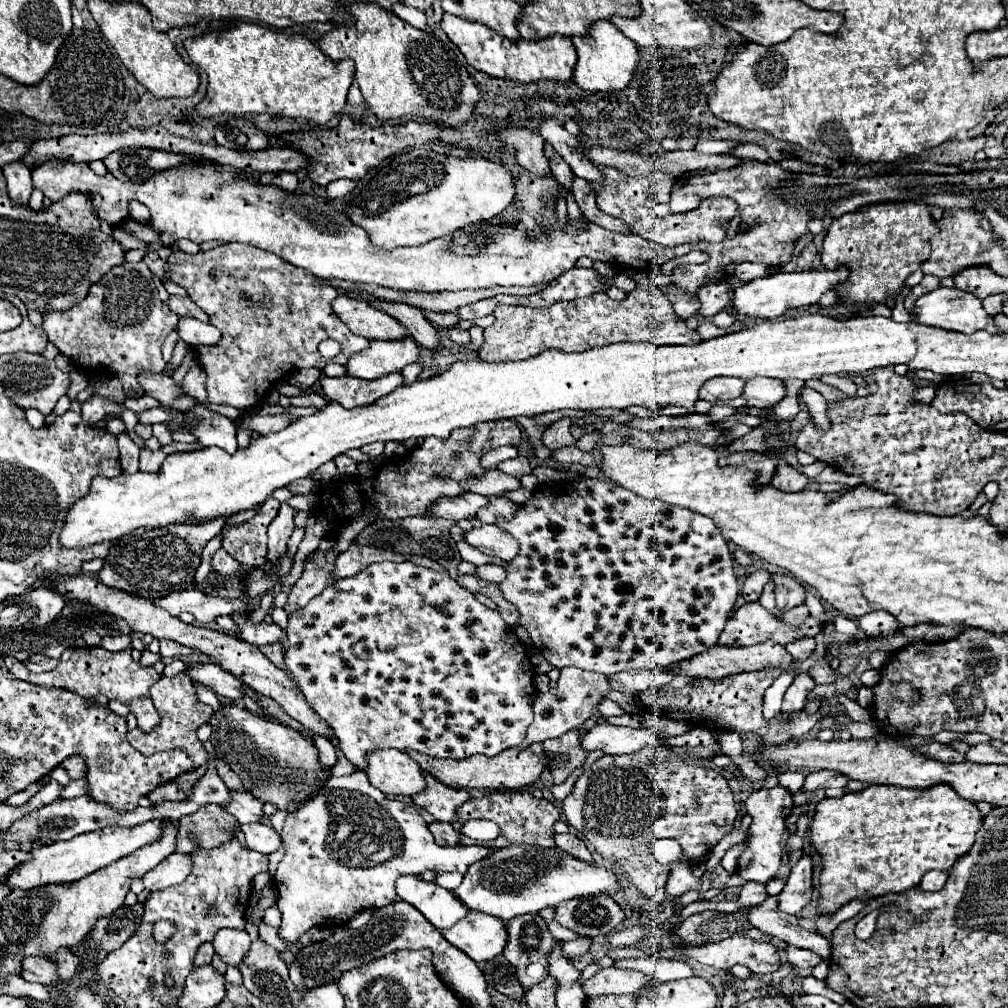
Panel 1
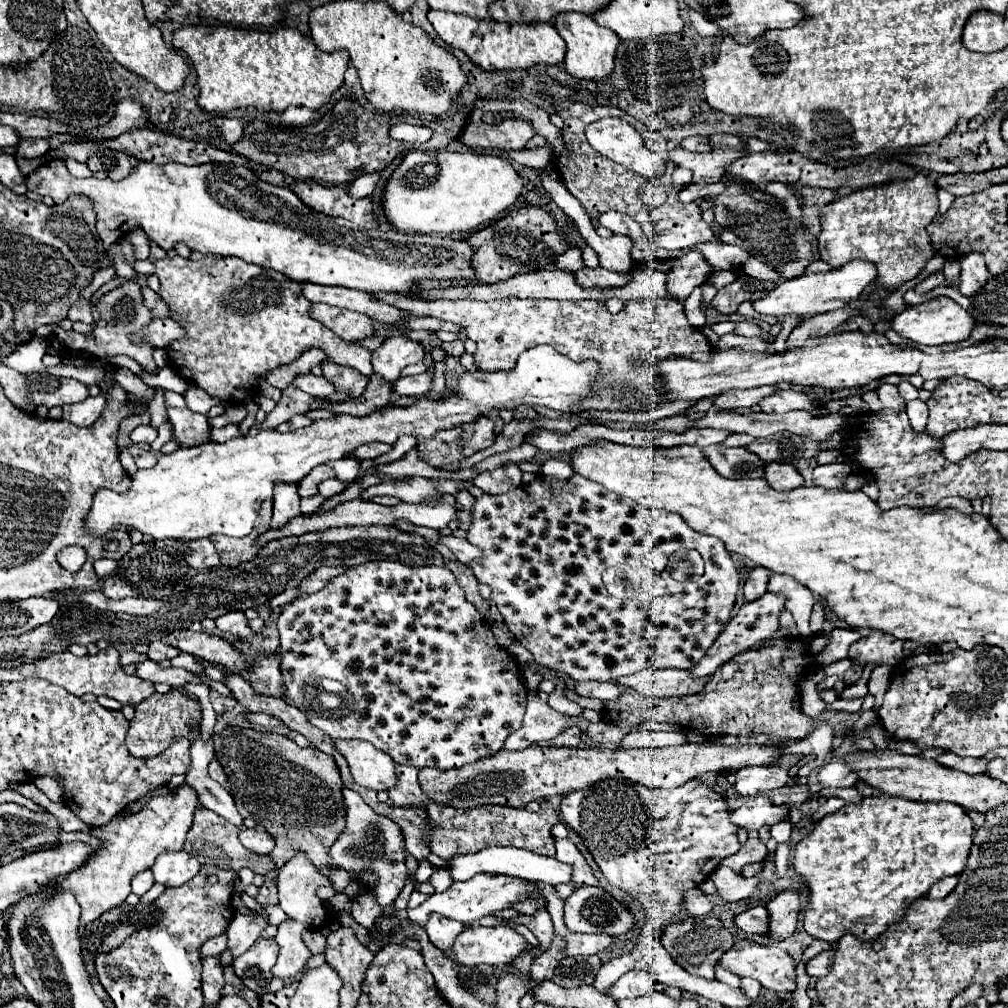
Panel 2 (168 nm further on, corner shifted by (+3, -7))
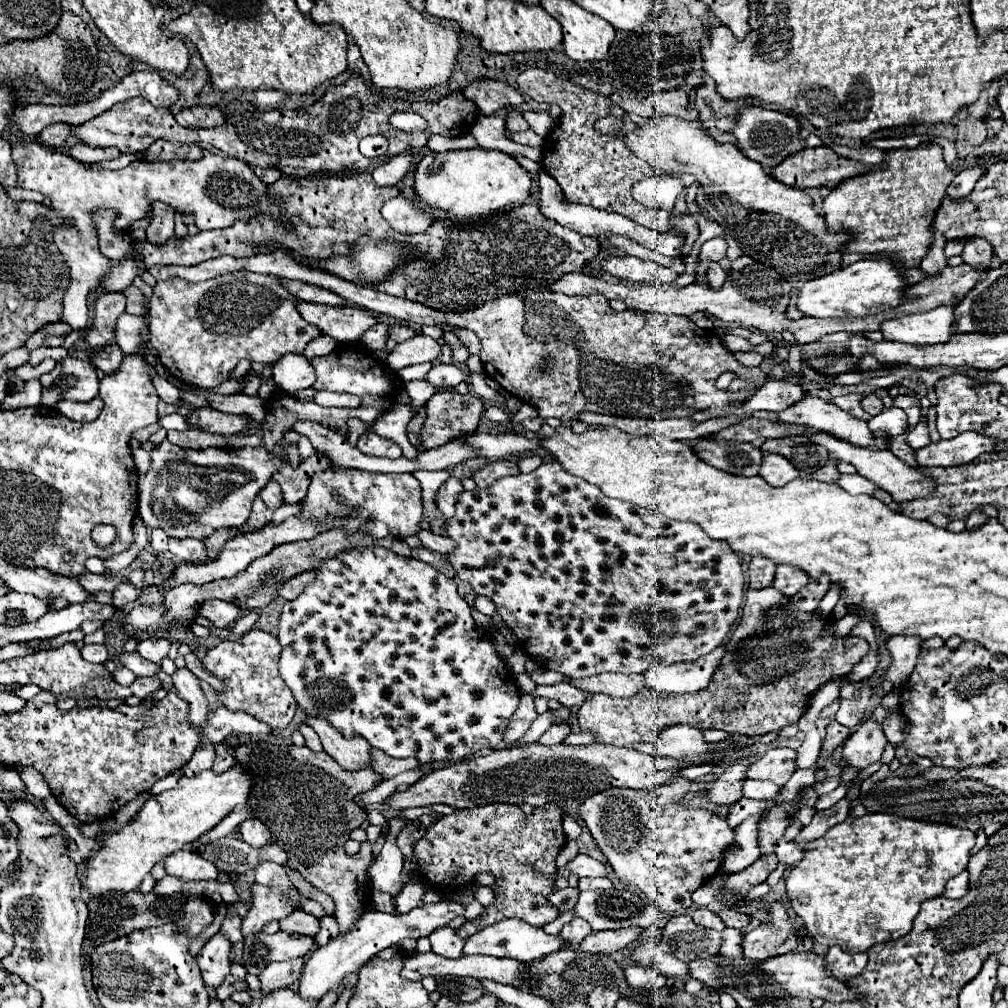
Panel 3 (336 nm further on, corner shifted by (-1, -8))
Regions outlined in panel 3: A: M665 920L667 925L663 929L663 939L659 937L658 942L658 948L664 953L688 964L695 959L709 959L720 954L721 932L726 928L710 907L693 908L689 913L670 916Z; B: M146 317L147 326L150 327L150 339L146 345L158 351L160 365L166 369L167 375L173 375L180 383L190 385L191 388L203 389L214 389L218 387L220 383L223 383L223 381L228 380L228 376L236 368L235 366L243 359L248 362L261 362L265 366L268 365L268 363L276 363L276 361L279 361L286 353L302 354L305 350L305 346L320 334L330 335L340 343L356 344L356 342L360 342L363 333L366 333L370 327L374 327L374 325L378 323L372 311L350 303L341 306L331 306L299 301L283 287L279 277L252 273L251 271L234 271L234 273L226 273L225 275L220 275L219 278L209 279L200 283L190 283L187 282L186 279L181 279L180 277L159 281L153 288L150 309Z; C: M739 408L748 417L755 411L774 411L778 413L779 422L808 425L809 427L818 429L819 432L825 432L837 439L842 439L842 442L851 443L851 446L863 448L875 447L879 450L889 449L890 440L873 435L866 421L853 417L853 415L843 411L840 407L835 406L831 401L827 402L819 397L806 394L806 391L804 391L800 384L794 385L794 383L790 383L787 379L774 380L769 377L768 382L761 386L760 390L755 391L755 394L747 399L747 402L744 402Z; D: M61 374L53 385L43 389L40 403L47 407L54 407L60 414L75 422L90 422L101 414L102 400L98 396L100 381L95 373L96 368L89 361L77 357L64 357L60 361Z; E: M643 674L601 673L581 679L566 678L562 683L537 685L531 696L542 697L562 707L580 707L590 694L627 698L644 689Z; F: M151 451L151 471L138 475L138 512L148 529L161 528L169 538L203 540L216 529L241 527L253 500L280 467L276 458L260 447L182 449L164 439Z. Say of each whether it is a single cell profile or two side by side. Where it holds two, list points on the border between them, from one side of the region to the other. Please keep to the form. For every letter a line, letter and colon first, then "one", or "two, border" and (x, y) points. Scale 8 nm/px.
A: two, border (689, 913), (696, 925), (720, 932)
B: two, border (297, 300), (295, 304), (296, 310), (320, 333)
C: two, border (806, 394), (802, 399), (778, 413)
D: two, border (98, 396), (86, 401), (63, 398), (58, 400), (54, 406)
E: two, border (564, 681), (577, 688), (589, 694)
F: one

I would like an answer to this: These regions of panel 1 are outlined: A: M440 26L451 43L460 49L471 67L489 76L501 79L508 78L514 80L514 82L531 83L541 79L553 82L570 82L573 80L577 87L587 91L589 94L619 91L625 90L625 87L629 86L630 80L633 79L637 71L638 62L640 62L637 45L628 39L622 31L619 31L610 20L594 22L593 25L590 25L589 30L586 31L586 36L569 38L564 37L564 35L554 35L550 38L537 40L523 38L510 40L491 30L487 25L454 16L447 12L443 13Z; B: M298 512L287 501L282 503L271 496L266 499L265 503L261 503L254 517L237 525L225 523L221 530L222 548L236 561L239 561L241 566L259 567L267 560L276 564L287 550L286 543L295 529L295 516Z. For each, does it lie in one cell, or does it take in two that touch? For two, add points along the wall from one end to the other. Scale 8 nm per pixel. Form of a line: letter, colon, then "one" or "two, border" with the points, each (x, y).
A: two, border (571, 38), (570, 40), (576, 54), (572, 74), (573, 79)
B: two, border (281, 502), (277, 513), (266, 530), (267, 559)

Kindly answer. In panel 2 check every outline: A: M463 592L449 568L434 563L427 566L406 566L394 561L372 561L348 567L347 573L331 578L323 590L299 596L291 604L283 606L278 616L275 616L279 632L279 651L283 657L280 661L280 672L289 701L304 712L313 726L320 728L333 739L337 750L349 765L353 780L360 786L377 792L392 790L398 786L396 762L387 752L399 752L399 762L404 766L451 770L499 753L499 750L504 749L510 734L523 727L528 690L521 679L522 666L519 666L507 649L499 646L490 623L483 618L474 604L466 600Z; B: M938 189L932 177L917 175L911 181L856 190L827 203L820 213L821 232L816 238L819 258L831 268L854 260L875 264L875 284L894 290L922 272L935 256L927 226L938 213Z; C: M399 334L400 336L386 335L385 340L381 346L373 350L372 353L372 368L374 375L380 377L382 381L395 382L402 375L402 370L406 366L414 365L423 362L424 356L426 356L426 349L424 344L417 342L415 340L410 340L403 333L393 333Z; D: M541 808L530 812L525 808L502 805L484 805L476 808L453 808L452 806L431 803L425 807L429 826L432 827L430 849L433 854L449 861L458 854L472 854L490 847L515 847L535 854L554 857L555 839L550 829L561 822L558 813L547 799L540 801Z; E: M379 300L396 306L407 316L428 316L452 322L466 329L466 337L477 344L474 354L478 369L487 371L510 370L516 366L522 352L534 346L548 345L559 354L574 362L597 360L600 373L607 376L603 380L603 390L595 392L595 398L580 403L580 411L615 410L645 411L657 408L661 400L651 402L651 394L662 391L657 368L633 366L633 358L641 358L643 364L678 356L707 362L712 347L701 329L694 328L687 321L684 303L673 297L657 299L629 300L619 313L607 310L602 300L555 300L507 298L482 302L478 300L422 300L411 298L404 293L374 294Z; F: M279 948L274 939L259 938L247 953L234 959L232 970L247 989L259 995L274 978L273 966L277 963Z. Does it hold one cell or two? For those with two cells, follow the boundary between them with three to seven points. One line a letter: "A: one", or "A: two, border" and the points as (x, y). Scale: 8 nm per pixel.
A: two, border (334, 741), (359, 739), (369, 742), (386, 752)
B: one
C: one
D: one
E: one
F: one

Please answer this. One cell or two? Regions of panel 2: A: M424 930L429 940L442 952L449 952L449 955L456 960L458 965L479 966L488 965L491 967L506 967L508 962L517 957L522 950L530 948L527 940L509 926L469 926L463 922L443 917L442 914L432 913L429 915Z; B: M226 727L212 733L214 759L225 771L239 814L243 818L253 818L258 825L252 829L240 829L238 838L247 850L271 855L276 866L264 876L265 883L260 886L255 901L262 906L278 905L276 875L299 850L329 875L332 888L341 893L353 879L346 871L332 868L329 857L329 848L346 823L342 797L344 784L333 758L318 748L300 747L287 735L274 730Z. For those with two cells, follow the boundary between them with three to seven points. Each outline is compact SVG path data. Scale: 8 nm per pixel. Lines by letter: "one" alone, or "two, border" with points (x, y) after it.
A: two, border (466, 925), (454, 937), (449, 951)
B: two, border (258, 827), (263, 828), (275, 842), (270, 852), (271, 854)

